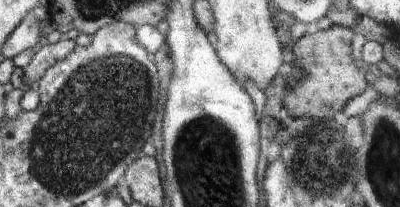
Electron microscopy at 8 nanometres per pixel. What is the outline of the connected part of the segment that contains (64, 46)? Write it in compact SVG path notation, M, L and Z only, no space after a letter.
M74 39L60 40L55 44L43 42L43 47L34 53L31 62L24 67L23 82L30 85L38 82L44 73L58 60L64 60L76 48Z

